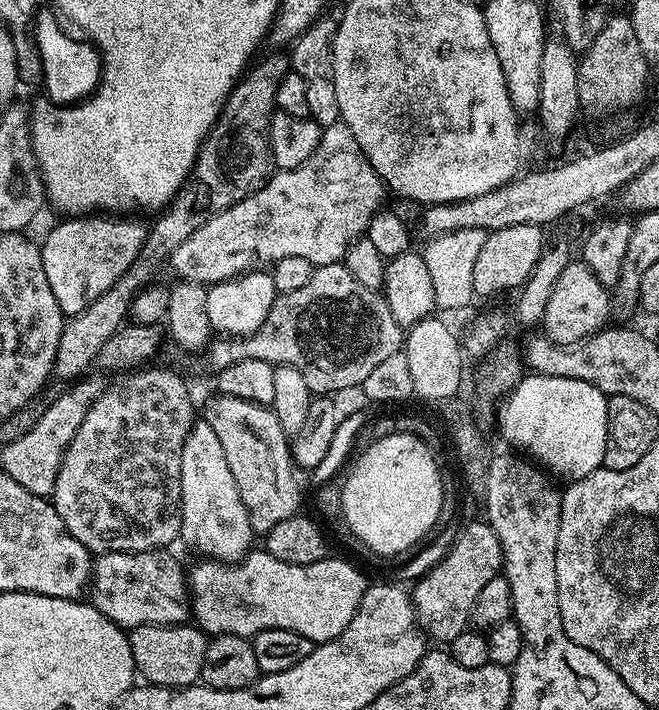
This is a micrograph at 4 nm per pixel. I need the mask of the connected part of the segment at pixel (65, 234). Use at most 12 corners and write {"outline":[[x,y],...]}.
{"outline":[[64,218],[40,244],[65,317],[106,294],[149,225]]}

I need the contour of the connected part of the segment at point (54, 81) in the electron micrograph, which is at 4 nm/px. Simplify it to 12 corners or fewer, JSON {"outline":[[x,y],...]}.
{"outline":[[40,9],[33,38],[47,99],[75,104],[100,83],[94,44]]}

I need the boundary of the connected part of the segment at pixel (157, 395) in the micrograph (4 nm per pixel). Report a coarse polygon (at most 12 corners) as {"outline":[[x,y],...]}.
{"outline":[[188,384],[103,389],[51,504],[92,554],[180,535]]}

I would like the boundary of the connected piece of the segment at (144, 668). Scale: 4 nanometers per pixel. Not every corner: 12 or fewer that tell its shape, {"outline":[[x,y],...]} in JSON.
{"outline":[[191,623],[128,632],[134,666],[149,685],[200,680],[209,637]]}

